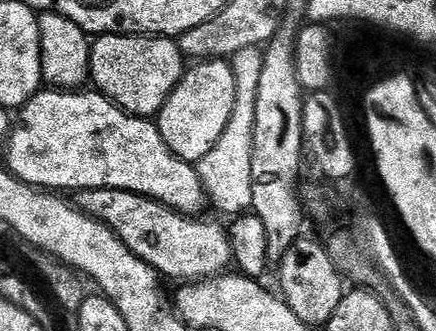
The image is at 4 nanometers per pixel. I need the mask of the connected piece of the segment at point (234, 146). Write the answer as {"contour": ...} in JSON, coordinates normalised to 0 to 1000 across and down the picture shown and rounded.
{"contour":[[[567,139],[530,172],[528,196],[544,254],[532,363],[486,456],[450,495],[454,538],[479,613],[484,604],[500,637],[523,647],[528,659],[567,644],[578,628],[578,387],[585,384],[589,269],[603,205],[601,166],[589,142]]]}

